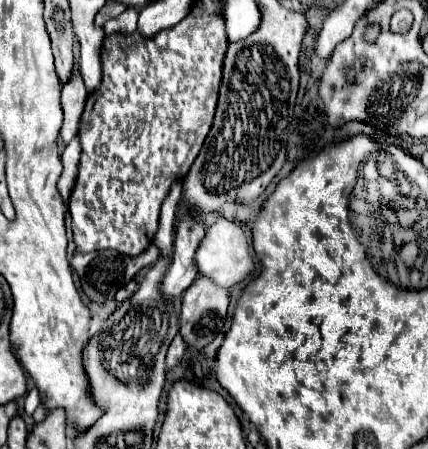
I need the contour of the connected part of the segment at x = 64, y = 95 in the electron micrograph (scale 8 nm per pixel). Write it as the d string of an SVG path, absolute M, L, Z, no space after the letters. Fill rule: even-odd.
M75 65L75 75L73 79L63 85L61 89L61 107L63 107L63 127L61 127L61 139L69 143L77 135L77 125L79 117L83 113L87 99L87 91L83 85L83 79L79 75L79 67Z

